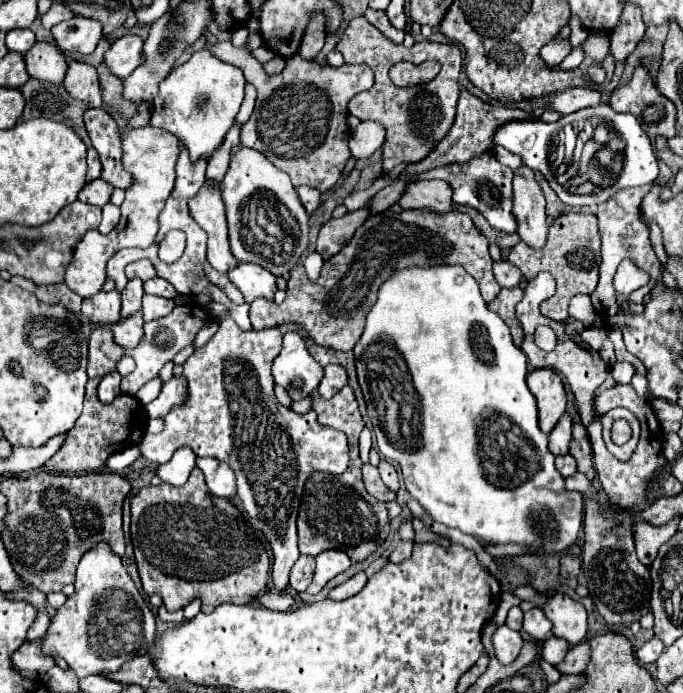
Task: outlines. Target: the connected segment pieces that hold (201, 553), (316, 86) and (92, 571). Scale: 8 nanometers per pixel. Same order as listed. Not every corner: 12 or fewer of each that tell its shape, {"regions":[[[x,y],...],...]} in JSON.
{"regions":[[[198,468],[130,500],[146,594],[250,604],[270,558]],[[204,48],[258,90],[240,144],[294,186],[340,178],[346,106],[364,64],[286,58],[268,76],[246,48]],[[108,542],[76,568],[42,654],[78,676],[148,654],[156,616]]]}

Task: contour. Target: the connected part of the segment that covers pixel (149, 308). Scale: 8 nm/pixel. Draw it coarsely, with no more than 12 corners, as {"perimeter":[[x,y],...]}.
{"perimeter":[[144,294],[144,320],[156,320],[174,310],[174,300]]}

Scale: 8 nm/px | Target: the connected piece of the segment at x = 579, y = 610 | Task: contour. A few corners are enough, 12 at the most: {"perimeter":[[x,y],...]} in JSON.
{"perimeter":[[552,594],[540,610],[556,636],[586,640],[586,608]]}

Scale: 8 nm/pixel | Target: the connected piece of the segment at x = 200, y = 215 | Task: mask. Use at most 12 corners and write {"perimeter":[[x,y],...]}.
{"perimeter":[[206,180],[188,200],[208,234],[210,266],[224,274],[238,260],[228,246],[222,186]]}

